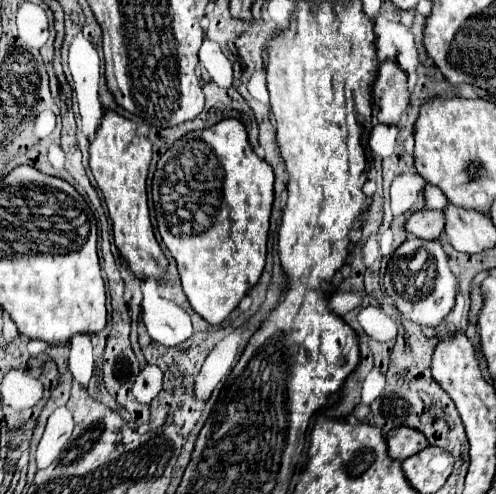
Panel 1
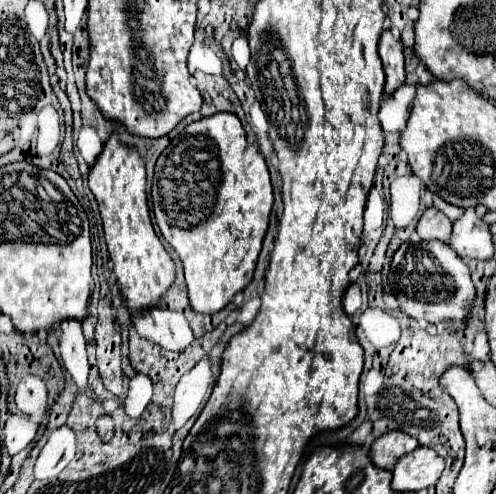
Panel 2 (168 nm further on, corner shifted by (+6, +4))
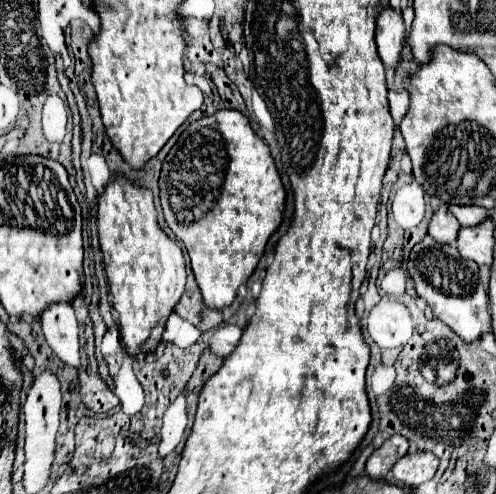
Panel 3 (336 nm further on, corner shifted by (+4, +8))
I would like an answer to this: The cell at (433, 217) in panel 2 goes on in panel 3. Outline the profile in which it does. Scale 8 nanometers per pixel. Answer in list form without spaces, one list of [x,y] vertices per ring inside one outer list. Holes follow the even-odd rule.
[[[440,204],[440,208],[436,210],[436,214],[432,216],[428,234],[438,242],[438,244],[452,244],[458,238],[458,230],[460,224],[454,218],[454,214],[448,210],[448,204]]]

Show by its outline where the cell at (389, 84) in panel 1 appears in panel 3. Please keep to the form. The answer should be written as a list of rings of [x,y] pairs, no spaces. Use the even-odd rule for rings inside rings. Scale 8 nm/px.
[[[388,6],[386,10],[380,12],[376,20],[376,44],[384,66],[392,68],[398,66],[404,38],[406,38],[406,28],[402,14],[396,12],[392,6]]]

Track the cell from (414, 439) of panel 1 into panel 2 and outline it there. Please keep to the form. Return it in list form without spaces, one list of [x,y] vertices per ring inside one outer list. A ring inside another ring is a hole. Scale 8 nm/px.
[[[388,432],[382,434],[372,446],[370,446],[370,458],[378,468],[392,470],[394,464],[414,448],[418,448],[418,440],[412,436],[406,436],[406,432]]]

